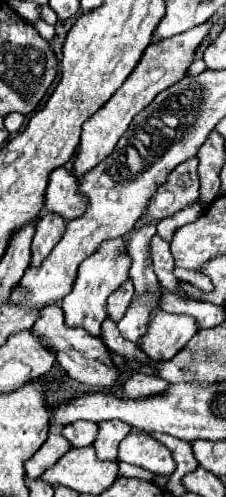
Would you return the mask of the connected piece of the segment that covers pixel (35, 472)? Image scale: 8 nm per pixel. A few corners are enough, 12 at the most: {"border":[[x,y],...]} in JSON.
{"border":[[50,434],[26,462],[26,476],[36,480],[52,468],[72,444]]}

